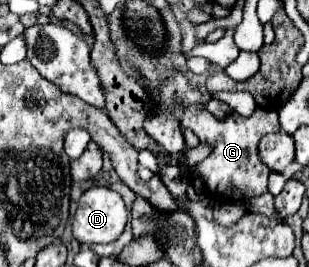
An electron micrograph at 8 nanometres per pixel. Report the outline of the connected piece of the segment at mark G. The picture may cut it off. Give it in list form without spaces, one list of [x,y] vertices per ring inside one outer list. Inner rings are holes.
[[[204,103],[190,105],[184,113],[184,127],[190,127],[202,143],[212,145],[212,153],[194,169],[190,169],[196,175],[202,175],[206,189],[222,199],[228,201],[240,201],[244,195],[262,195],[266,193],[268,185],[268,167],[258,157],[258,141],[268,135],[280,131],[278,125],[278,113],[268,109],[256,109],[250,117],[242,117],[238,113],[232,113],[228,119],[218,121],[210,111],[206,111]]]

